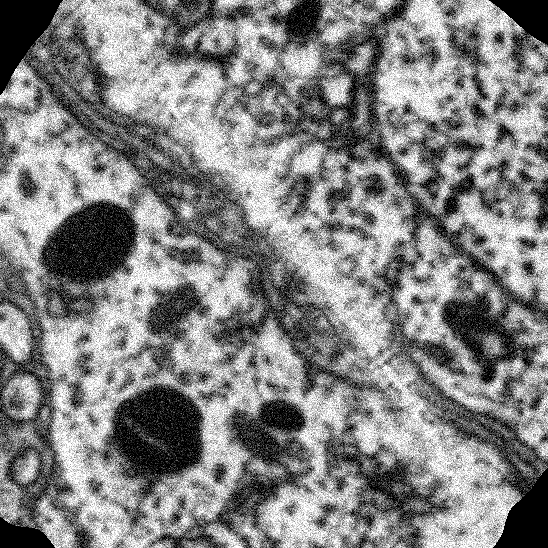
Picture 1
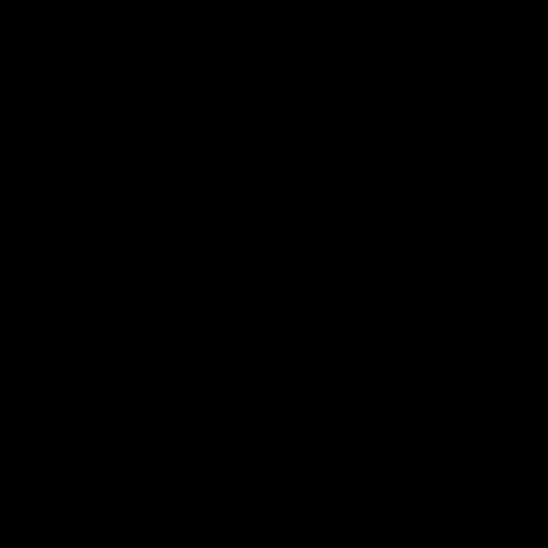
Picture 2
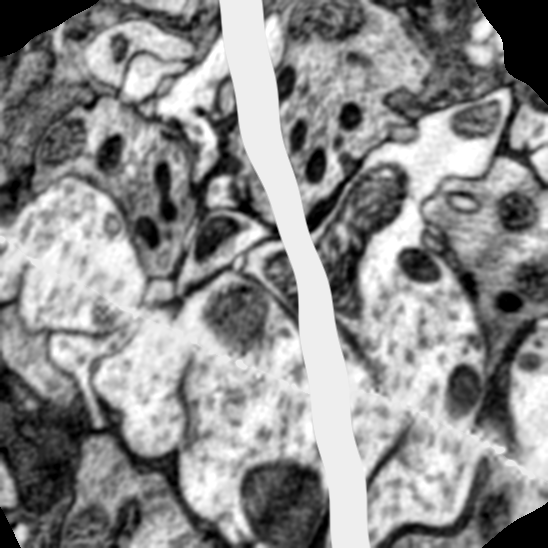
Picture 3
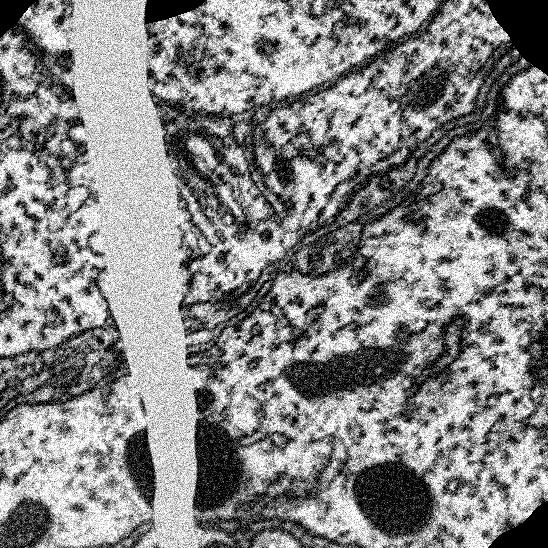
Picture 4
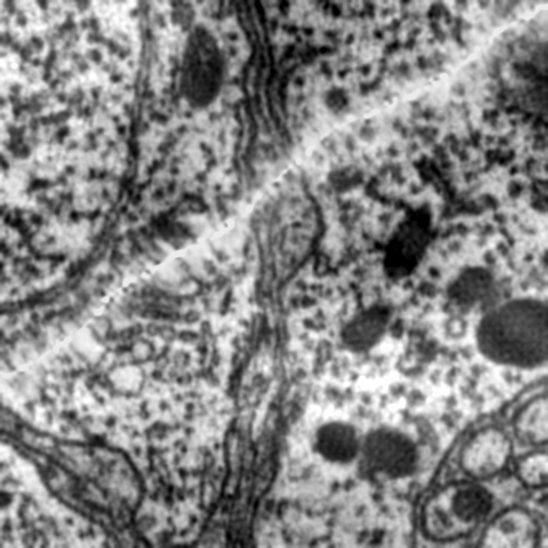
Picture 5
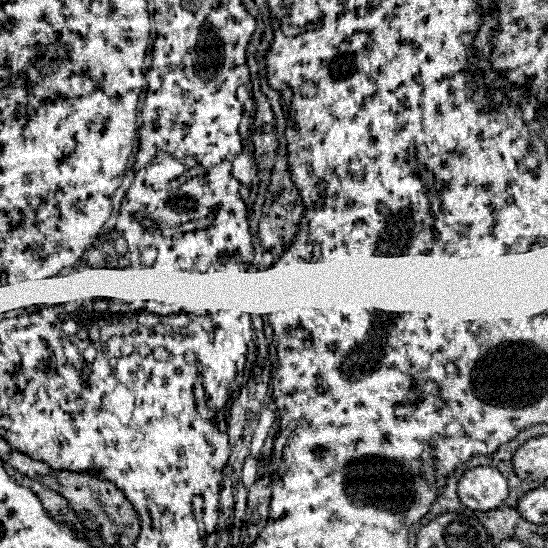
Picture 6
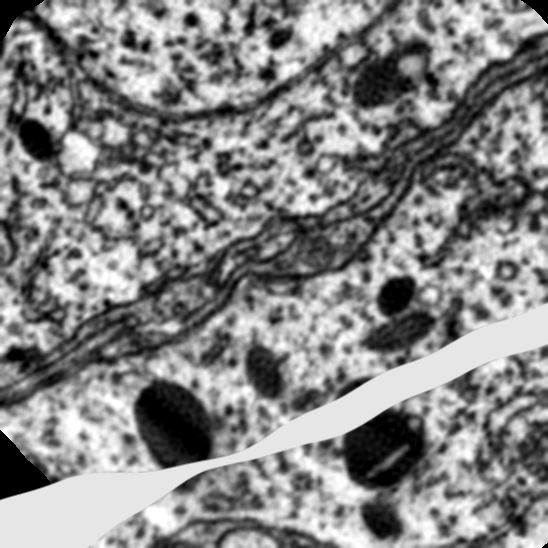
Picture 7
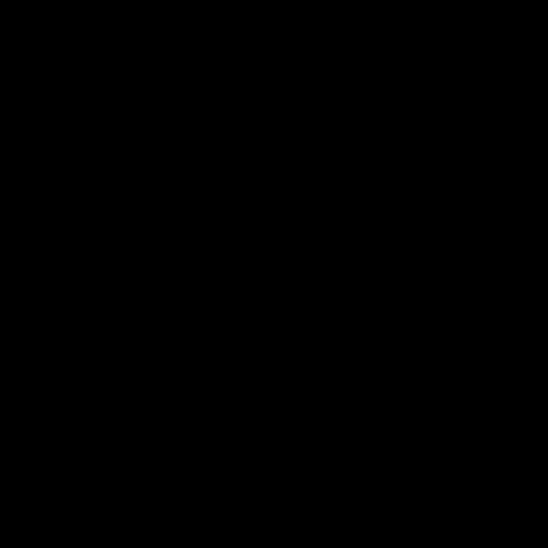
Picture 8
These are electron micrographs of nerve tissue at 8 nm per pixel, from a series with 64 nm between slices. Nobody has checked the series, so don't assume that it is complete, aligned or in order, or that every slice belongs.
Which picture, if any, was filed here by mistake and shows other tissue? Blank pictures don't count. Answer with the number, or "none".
3

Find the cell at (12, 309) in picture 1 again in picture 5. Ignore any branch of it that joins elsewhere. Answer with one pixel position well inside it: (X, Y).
(489, 450)

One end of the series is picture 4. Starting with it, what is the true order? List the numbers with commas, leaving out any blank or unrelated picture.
4, 6, 5, 7, 1

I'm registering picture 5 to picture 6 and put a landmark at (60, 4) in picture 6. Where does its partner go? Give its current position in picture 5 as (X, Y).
(52, 26)

